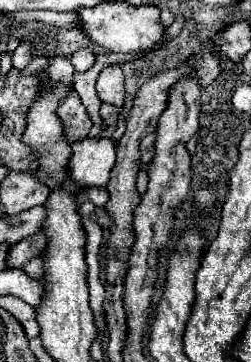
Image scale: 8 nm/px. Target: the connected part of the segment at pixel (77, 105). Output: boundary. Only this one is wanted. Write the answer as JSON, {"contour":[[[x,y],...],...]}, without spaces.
{"contour":[[[69,90],[69,96],[61,102],[57,114],[63,120],[65,136],[67,136],[69,144],[73,144],[73,142],[83,140],[83,138],[89,136],[91,118],[87,116],[87,110],[81,104],[81,100],[79,100],[79,96],[77,96],[75,90]]]}

